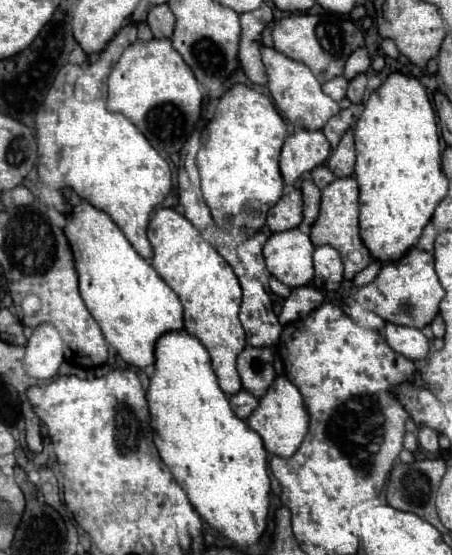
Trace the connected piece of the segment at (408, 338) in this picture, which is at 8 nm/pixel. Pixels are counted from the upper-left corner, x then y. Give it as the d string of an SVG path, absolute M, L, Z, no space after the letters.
M387 324L383 334L387 344L409 360L423 360L429 354L429 340L419 328Z

